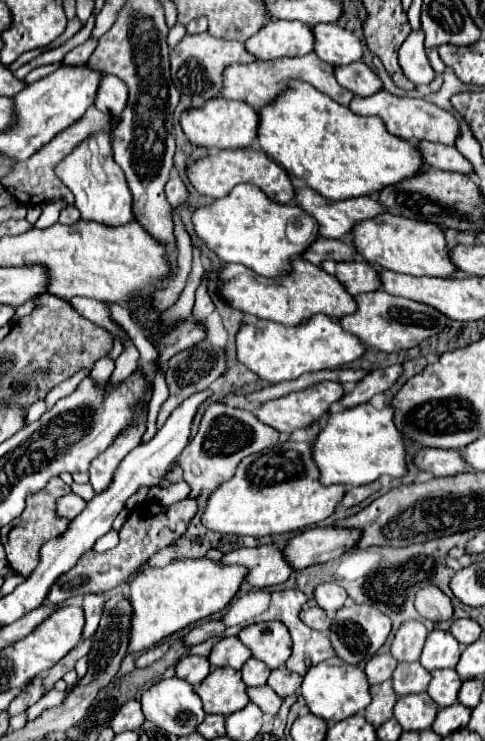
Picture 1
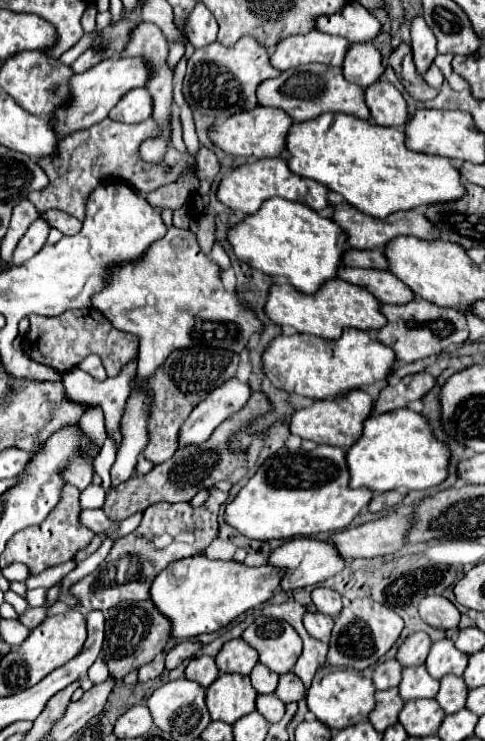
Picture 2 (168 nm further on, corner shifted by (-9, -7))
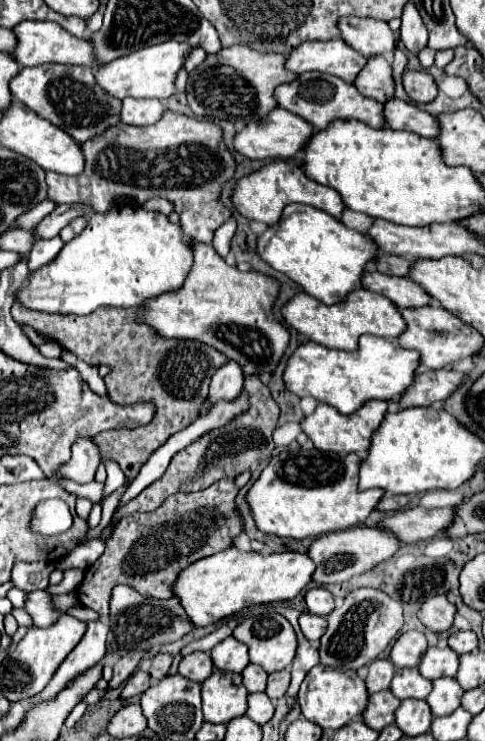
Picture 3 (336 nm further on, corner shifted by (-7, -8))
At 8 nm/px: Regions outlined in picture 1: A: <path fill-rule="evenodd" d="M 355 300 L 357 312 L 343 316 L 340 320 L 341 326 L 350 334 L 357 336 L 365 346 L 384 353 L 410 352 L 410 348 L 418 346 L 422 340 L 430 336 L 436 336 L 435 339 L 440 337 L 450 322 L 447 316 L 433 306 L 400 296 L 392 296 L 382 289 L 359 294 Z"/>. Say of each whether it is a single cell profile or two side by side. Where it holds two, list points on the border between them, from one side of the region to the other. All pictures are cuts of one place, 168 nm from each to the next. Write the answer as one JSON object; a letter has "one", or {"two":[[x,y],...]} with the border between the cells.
{"A":"one"}

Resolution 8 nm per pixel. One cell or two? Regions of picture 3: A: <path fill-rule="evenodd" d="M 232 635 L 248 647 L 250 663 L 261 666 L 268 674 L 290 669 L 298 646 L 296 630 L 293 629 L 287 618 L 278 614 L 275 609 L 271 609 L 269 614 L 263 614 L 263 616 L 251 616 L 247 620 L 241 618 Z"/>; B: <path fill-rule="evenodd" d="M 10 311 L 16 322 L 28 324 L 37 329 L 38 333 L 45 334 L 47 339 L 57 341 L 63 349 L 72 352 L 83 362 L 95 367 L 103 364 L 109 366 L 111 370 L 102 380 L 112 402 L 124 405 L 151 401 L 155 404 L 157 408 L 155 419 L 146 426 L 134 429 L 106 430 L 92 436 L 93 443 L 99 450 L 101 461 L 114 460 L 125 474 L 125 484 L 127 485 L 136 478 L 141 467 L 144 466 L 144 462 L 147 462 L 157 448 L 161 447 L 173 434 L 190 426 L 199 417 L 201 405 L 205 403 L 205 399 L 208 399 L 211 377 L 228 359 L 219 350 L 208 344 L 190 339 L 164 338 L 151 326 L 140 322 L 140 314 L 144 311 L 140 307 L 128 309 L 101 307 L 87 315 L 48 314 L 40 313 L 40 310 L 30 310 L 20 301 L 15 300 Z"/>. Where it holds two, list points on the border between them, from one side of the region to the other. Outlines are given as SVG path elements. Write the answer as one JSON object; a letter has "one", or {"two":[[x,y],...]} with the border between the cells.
{"A":"one","B":"one"}

